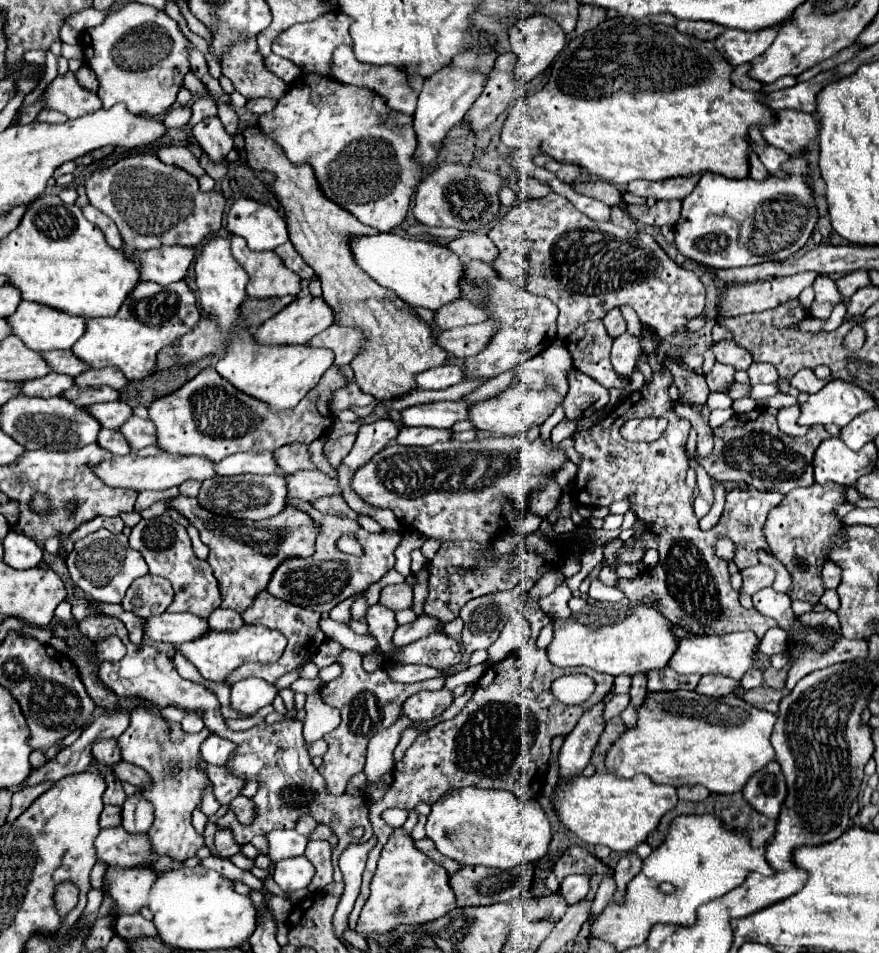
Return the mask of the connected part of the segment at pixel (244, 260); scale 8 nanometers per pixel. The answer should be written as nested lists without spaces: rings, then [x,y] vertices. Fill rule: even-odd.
[[[234,234],[230,236],[230,244],[234,258],[250,276],[246,286],[250,298],[272,298],[286,294],[296,296],[300,292],[300,276],[288,270],[276,252],[254,252],[246,246],[244,238]]]

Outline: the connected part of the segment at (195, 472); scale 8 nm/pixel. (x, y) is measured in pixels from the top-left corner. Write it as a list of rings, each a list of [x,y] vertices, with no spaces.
[[[160,454],[160,456],[114,456],[110,462],[98,464],[96,474],[108,484],[108,486],[120,486],[120,488],[132,488],[136,492],[142,490],[168,490],[172,486],[180,486],[186,480],[204,482],[216,476],[214,462],[204,456],[178,456],[178,454]]]

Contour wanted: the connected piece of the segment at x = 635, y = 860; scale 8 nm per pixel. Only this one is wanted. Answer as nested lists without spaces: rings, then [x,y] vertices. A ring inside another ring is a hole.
[[[632,852],[632,856],[622,856],[620,858],[618,866],[614,868],[614,882],[616,882],[616,892],[614,892],[614,898],[612,898],[614,904],[624,902],[626,886],[640,872],[640,868],[642,868],[642,860],[636,856],[636,852]]]

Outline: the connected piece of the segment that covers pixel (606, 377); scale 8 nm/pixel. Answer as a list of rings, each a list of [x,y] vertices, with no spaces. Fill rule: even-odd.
[[[600,320],[582,324],[572,336],[568,336],[568,350],[574,358],[574,366],[592,376],[604,388],[628,388],[630,378],[618,376],[610,364],[610,348],[614,338],[606,334]]]

